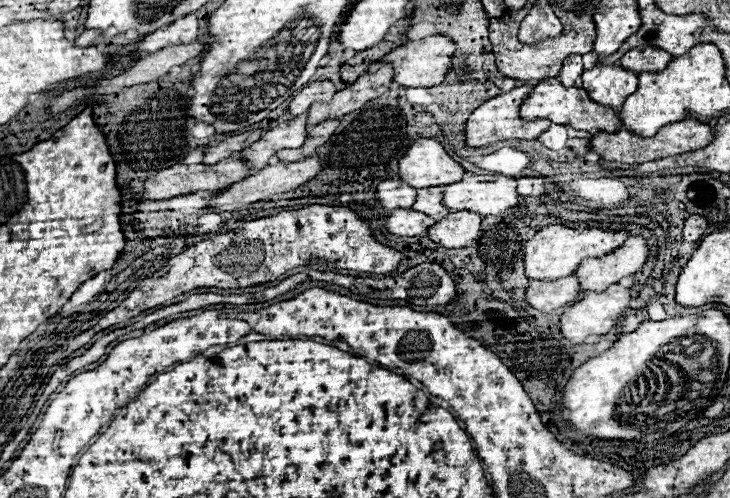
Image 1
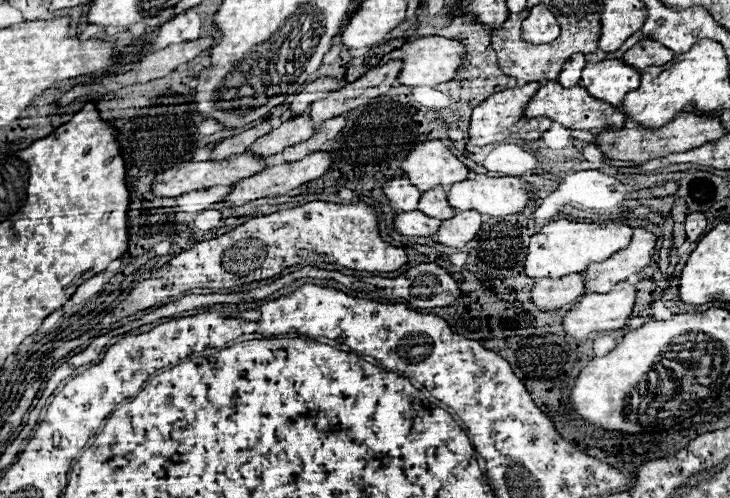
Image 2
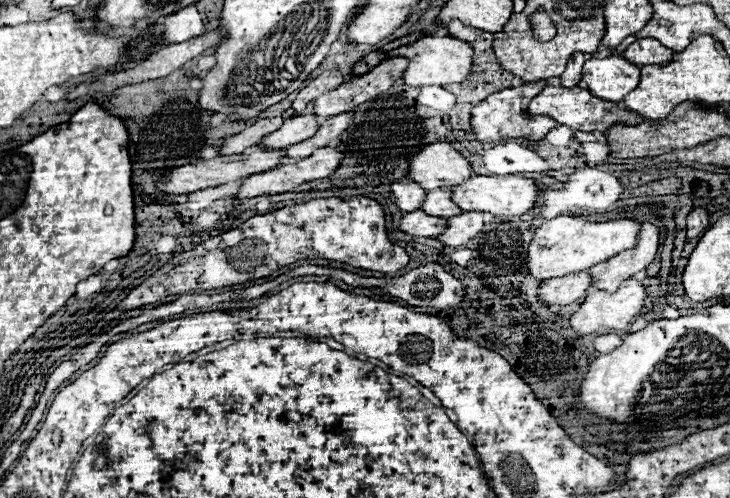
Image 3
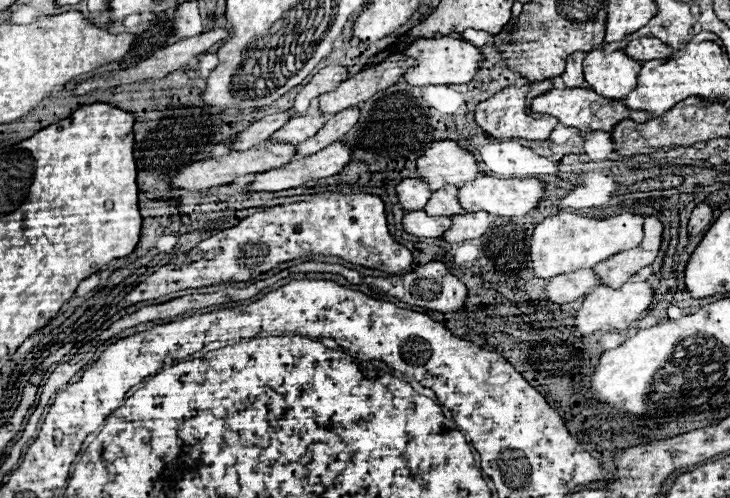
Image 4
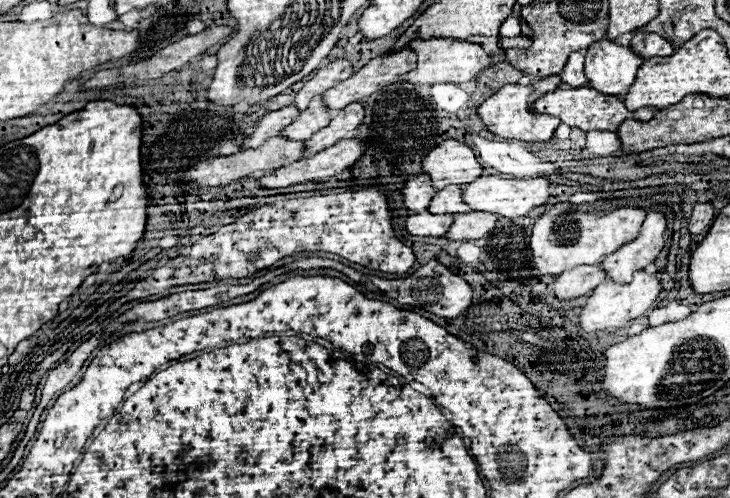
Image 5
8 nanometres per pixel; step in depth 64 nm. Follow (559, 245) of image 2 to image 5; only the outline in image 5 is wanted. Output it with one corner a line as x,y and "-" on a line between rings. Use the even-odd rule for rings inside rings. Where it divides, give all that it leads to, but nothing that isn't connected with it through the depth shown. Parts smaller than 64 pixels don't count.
558,202
532,226
530,250
534,254
536,268
544,276
558,276
580,264
600,264
606,254
612,254
612,250
618,250
624,242
632,242
632,238
636,238
644,218
646,210
634,206
624,206
608,214
594,214
580,210
570,202

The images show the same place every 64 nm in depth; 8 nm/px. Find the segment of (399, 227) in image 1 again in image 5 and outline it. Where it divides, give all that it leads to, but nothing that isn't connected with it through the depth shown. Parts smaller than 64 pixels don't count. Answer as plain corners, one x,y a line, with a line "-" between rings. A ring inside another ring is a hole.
428,211
420,212
420,214
410,214
406,220
406,230
412,236
432,236
432,238
440,238
448,232
448,228
454,222
454,214
444,214
444,216
436,216

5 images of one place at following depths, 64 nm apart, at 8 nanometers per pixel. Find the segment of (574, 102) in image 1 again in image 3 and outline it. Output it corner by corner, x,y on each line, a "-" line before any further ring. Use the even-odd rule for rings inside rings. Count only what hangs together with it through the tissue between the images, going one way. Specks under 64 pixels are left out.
546,86
544,92
540,92
528,106
530,114
542,114
542,116
550,116
554,118
558,124
570,126
572,130
582,130
582,132
606,132
610,126
620,124
620,122
630,122
630,124
642,124
644,118
638,116
636,112
624,110
620,104
616,102
608,102
602,98
596,98
590,94
590,90
586,88
562,88
562,86
-
586,124
600,124
600,128
586,128

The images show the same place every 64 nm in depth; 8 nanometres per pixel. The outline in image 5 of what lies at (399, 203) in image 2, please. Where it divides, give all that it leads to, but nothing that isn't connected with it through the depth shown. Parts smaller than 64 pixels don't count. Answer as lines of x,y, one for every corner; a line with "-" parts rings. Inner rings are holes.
416,176
404,184
404,204
412,212
424,212
430,206
430,200
436,196
432,180
426,176

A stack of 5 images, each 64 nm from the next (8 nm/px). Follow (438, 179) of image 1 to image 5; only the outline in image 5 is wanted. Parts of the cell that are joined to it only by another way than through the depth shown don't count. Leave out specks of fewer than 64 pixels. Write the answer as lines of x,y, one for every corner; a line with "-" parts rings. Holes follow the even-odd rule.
444,140
424,158
422,172
432,178
436,190
442,190
448,184
464,186
474,182
484,168
478,164
472,148
460,140

